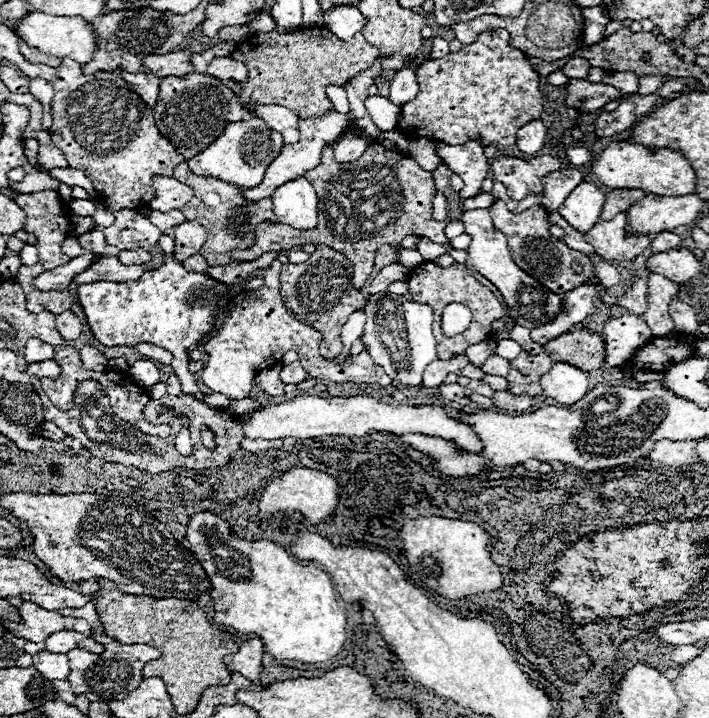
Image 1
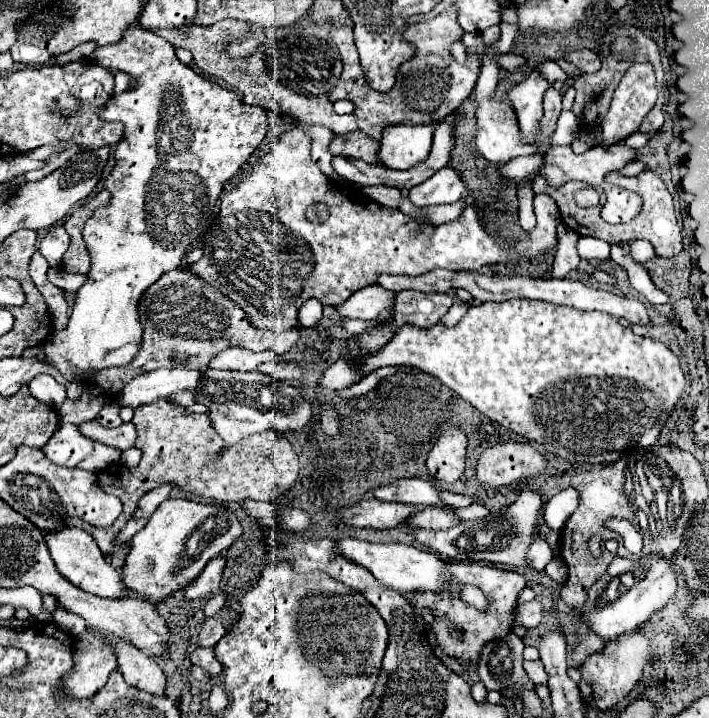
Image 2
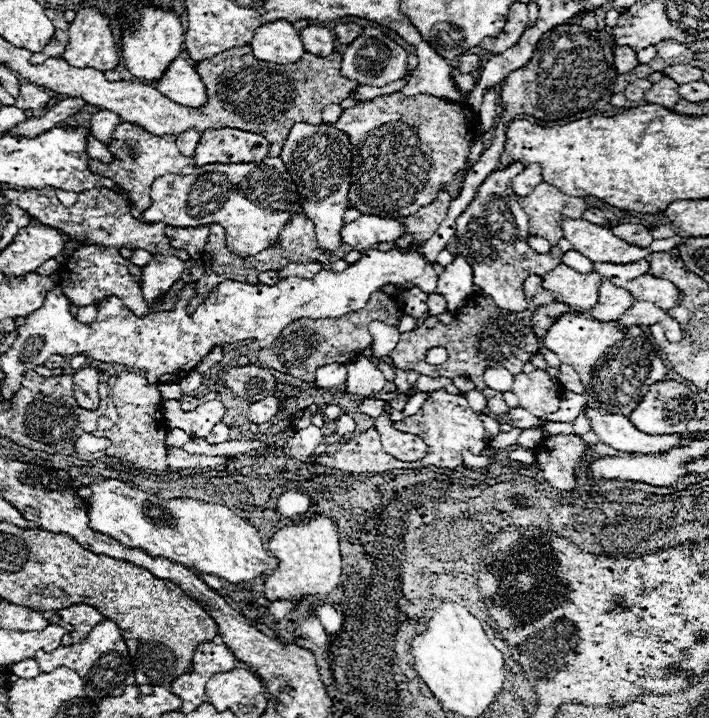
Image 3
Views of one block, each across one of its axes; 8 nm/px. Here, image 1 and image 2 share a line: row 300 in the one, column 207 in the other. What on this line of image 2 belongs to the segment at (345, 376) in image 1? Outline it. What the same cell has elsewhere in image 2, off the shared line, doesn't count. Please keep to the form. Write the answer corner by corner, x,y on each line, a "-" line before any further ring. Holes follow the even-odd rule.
298,128
288,134
282,134
272,144
268,154
260,160
260,164
256,164
252,172
236,186
236,190
232,190
232,194
226,194
220,202
220,212
202,238
204,254
196,264
190,266
190,272
218,288
222,294
228,294
230,300
236,302
248,314
248,320
254,328
272,332
296,328
298,310
306,300
318,298
324,306
340,304
356,290
374,284
378,274
382,272
416,276
434,268
478,270
488,264
498,264
506,262
508,258
516,258
516,252
526,256
548,252
556,246
556,228
562,222
556,202
548,194
536,194
534,214
538,224
528,234
526,242
500,246
486,232
472,204
466,204
462,208
462,216
458,216
454,222
432,226
426,220
404,216
396,208
386,208
350,186
328,180
328,176
324,176
310,158
310,138
-
314,202
324,202
328,206
328,220
310,222
304,216
306,208

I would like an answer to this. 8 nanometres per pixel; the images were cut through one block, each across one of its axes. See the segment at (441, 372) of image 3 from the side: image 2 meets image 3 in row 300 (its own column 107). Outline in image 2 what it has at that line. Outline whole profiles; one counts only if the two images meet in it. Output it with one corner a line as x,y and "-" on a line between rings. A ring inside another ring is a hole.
160,398
152,404
142,404
134,410
134,426
138,432
138,438
134,446
142,450
140,464
130,470
122,464
114,464
112,468
106,468
98,474
100,486
104,492
116,494
124,510
120,518
110,528
94,528
84,520
66,520
66,526
78,526
92,534
96,544
102,552
112,556
112,566
120,570
122,560
126,556
128,548
116,548
112,542
118,534
118,530
126,524
126,520
134,514
138,502
148,490
158,488
164,482
170,482
182,490
194,492
204,498
212,500
276,500
280,494
288,492
296,478
298,478
298,458
292,450
291,442
284,436
272,430
252,434
238,444
232,446
232,450
224,448
224,440
214,432
214,428
208,422
206,414
184,414
182,406
172,406
168,400
-
218,452
222,452
218,456
-
266,452
272,452
272,458
266,456

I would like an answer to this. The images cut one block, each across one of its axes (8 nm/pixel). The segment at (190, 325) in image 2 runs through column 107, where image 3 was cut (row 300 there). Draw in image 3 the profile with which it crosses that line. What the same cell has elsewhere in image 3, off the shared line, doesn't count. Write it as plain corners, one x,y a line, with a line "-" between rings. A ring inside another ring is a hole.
382,290
372,294
366,308
362,308
358,312
350,312
340,318
294,322
292,326
288,326
282,332
282,336
270,348
262,348
258,352
258,360
266,368
274,368
278,372
296,376
304,382
314,382
314,372
318,366
332,364
332,362
346,364
350,358
360,356
366,348
372,346
372,336
368,332
368,324
374,320
386,322
388,326
398,326
398,322
400,322
400,310
398,310
396,300
390,298
388,294
384,294

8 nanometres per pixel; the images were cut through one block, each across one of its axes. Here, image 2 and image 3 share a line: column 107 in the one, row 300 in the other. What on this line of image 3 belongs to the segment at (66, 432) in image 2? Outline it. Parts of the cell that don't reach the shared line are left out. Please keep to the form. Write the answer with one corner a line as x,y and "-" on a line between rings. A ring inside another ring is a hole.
456,256
454,262
440,274
436,294
444,296
450,314
456,314
462,306
466,306
466,300
474,294
472,276
472,266
460,256

